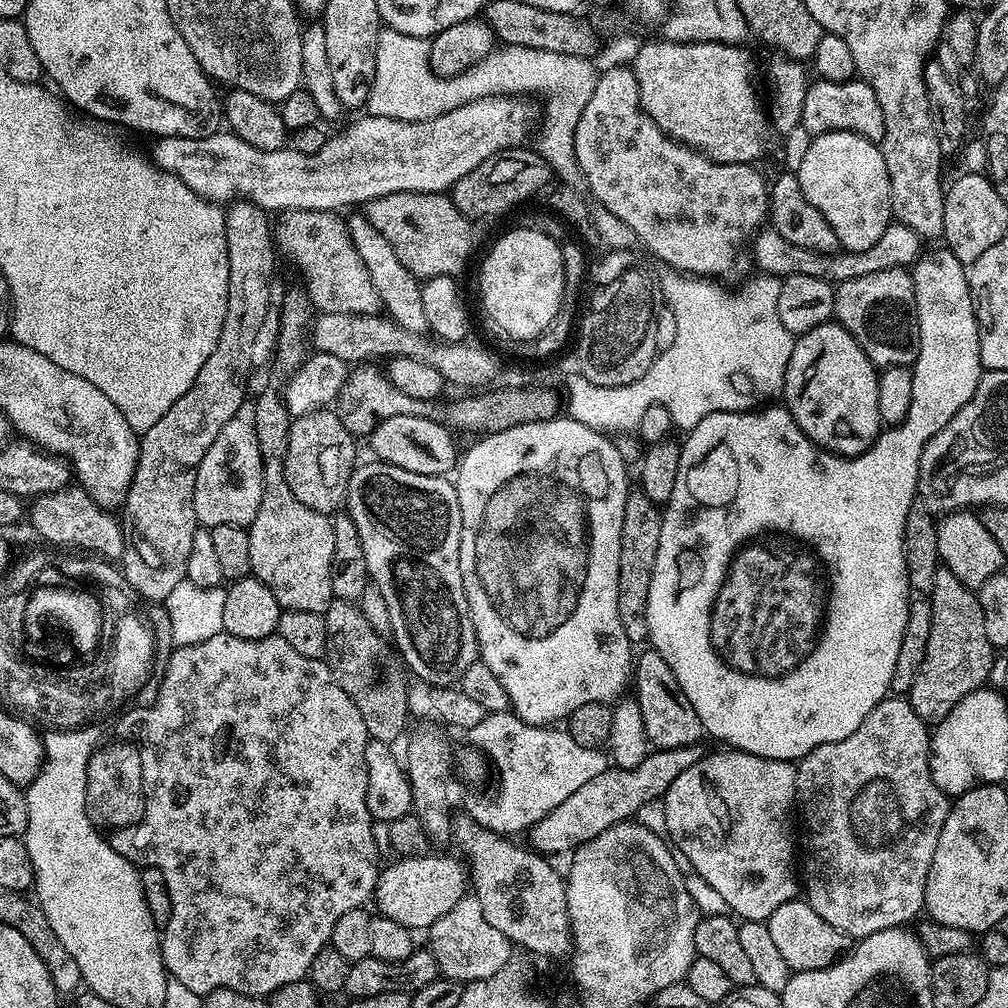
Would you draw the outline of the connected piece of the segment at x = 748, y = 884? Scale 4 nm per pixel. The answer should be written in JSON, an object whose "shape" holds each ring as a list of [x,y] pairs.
{"shape":[[[739,750],[723,751],[716,752],[713,756],[712,753],[705,754],[696,763],[696,767],[682,770],[682,774],[678,774],[678,778],[674,778],[668,792],[662,797],[662,803],[666,810],[666,822],[664,823],[666,836],[674,845],[675,851],[686,861],[686,864],[686,859],[688,859],[688,864],[692,867],[689,869],[695,875],[706,878],[706,882],[710,882],[710,886],[714,886],[714,890],[718,890],[718,894],[722,894],[722,899],[726,901],[729,913],[735,914],[741,921],[767,922],[770,914],[774,914],[774,910],[778,910],[778,906],[795,900],[798,896],[798,844],[797,841],[796,844],[792,841],[792,812],[794,816],[794,809],[798,804],[796,799],[796,764],[791,760],[771,760]]]}

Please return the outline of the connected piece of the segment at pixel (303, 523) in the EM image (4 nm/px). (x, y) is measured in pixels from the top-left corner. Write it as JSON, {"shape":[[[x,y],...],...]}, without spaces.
{"shape":[[[268,388],[256,400],[256,409],[250,413],[252,429],[260,443],[260,453],[264,459],[264,489],[262,502],[258,506],[258,514],[254,514],[252,523],[247,525],[250,538],[250,566],[252,575],[260,580],[278,598],[281,609],[310,610],[321,614],[327,612],[333,602],[332,569],[334,567],[334,530],[329,517],[318,510],[310,510],[310,506],[298,502],[294,498],[294,490],[290,490],[290,482],[286,482],[284,473],[284,459],[286,446],[293,417],[288,415],[288,408],[284,405],[283,395],[272,388]]]}

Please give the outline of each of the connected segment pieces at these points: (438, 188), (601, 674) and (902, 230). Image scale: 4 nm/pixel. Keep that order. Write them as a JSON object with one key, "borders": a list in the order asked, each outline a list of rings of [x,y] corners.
{"borders":[[[[487,96],[481,100],[472,100],[468,104],[458,106],[458,110],[450,110],[441,116],[435,116],[429,120],[395,120],[394,118],[382,118],[381,116],[361,115],[361,120],[356,120],[349,126],[345,132],[329,135],[328,141],[322,146],[322,150],[318,150],[318,154],[302,154],[291,146],[285,146],[278,150],[258,150],[254,146],[250,146],[242,138],[238,138],[231,130],[221,130],[211,134],[205,134],[202,138],[178,138],[177,136],[161,136],[155,141],[156,144],[150,151],[150,159],[153,164],[159,166],[164,172],[174,174],[182,182],[186,182],[186,186],[190,186],[190,190],[194,190],[196,194],[204,200],[213,202],[235,202],[237,200],[248,200],[254,206],[263,208],[269,214],[285,214],[294,211],[326,211],[335,213],[340,208],[348,208],[351,204],[367,205],[368,201],[374,198],[382,198],[386,194],[398,194],[399,192],[442,192],[447,193],[451,190],[460,178],[465,178],[476,167],[482,163],[497,157],[499,154],[507,152],[508,149],[519,149],[524,139],[528,135],[533,135],[534,129],[538,124],[538,108],[531,104],[531,99],[521,98],[520,96]]],[[[567,414],[557,415],[550,420],[535,420],[532,424],[519,424],[518,426],[507,428],[501,432],[489,432],[481,435],[479,439],[481,440],[478,441],[477,444],[469,446],[468,453],[466,453],[465,456],[463,453],[463,455],[459,457],[458,467],[454,472],[458,506],[462,514],[462,534],[460,535],[462,586],[466,594],[468,613],[472,615],[472,621],[474,622],[479,659],[483,660],[486,666],[490,666],[490,670],[494,670],[494,678],[498,678],[498,682],[502,682],[502,687],[508,695],[508,703],[511,711],[515,712],[520,719],[528,724],[552,726],[557,722],[567,721],[568,715],[574,710],[578,710],[578,706],[586,706],[586,702],[602,702],[603,704],[611,705],[613,702],[619,701],[621,697],[625,695],[624,687],[626,687],[627,684],[629,687],[630,681],[634,676],[634,646],[626,638],[626,630],[622,630],[622,618],[618,618],[618,570],[620,569],[620,555],[622,554],[622,522],[624,521],[624,511],[626,510],[626,502],[628,501],[630,491],[630,485],[628,485],[628,468],[624,465],[624,460],[620,457],[619,450],[608,441],[611,439],[609,439],[605,433],[595,432],[590,426],[573,420],[572,417]]],[[[895,222],[889,224],[886,234],[870,246],[870,250],[838,251],[834,254],[818,254],[818,250],[805,250],[802,246],[794,246],[787,238],[782,238],[778,230],[765,226],[756,233],[750,244],[750,256],[761,273],[769,276],[797,276],[806,274],[806,278],[822,278],[822,282],[833,286],[842,282],[850,282],[850,278],[862,278],[866,274],[874,274],[878,270],[890,270],[901,266],[911,266],[922,255],[922,241],[910,226],[902,226]]]]}

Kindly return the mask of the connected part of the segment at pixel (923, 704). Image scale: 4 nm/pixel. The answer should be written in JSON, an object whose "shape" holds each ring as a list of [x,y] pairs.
{"shape":[[[941,566],[938,574],[934,574],[934,590],[930,599],[930,642],[926,642],[926,658],[922,658],[922,666],[906,699],[925,722],[939,722],[948,719],[950,710],[954,710],[966,694],[989,683],[994,649],[990,638],[986,638],[979,595],[958,582],[948,568]]]}

